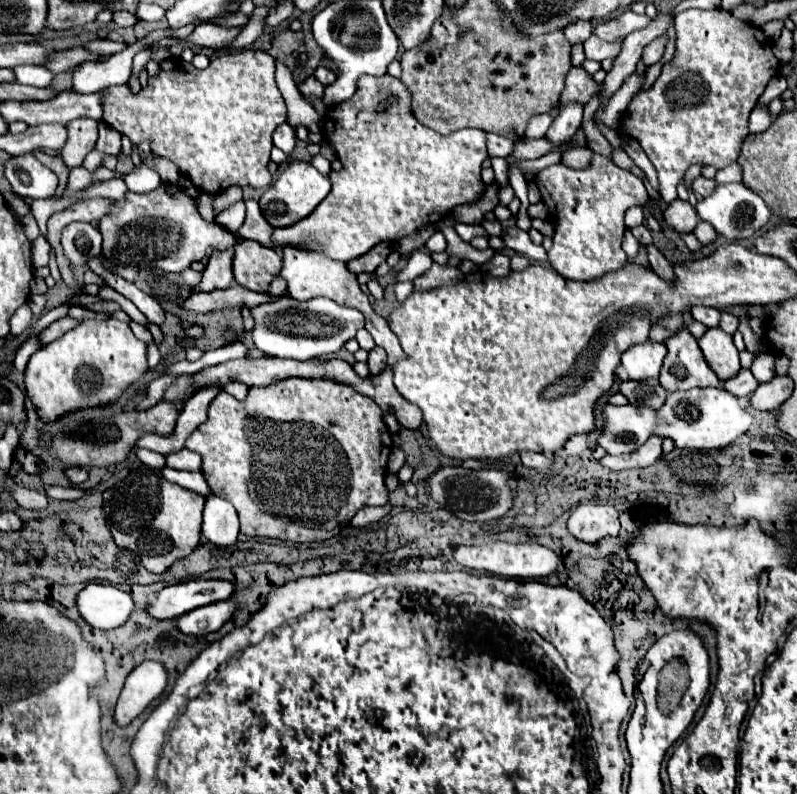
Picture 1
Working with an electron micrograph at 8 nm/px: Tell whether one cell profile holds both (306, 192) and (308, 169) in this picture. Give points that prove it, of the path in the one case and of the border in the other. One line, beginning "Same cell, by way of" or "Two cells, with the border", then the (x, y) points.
Same cell, by way of (307, 181)

